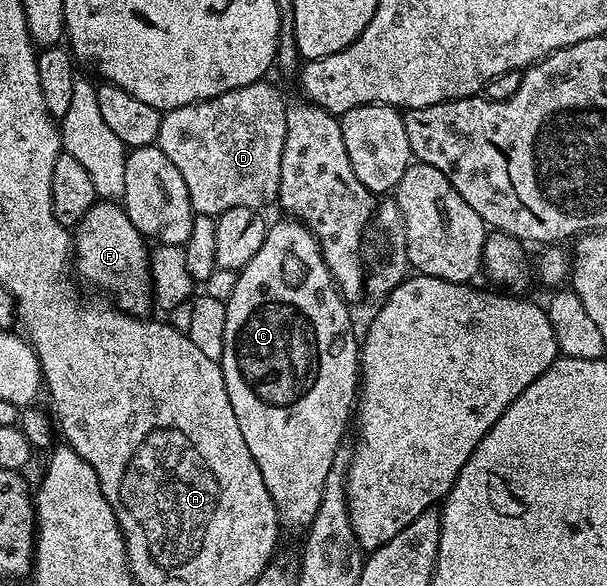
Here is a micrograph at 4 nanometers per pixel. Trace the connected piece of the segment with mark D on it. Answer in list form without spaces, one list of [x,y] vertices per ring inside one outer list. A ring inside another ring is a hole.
[[[267,79],[254,82],[250,86],[238,86],[238,90],[230,90],[221,96],[215,96],[209,100],[198,100],[195,104],[187,104],[181,108],[171,108],[163,113],[160,118],[160,139],[158,146],[178,166],[178,174],[182,174],[182,179],[186,182],[186,190],[190,190],[190,202],[192,211],[196,214],[218,217],[226,210],[234,210],[234,206],[246,206],[257,210],[263,209],[263,204],[268,204],[277,199],[280,194],[280,175],[282,174],[282,146],[286,141],[287,112],[286,101],[280,97],[280,92],[274,85],[268,84]]]

